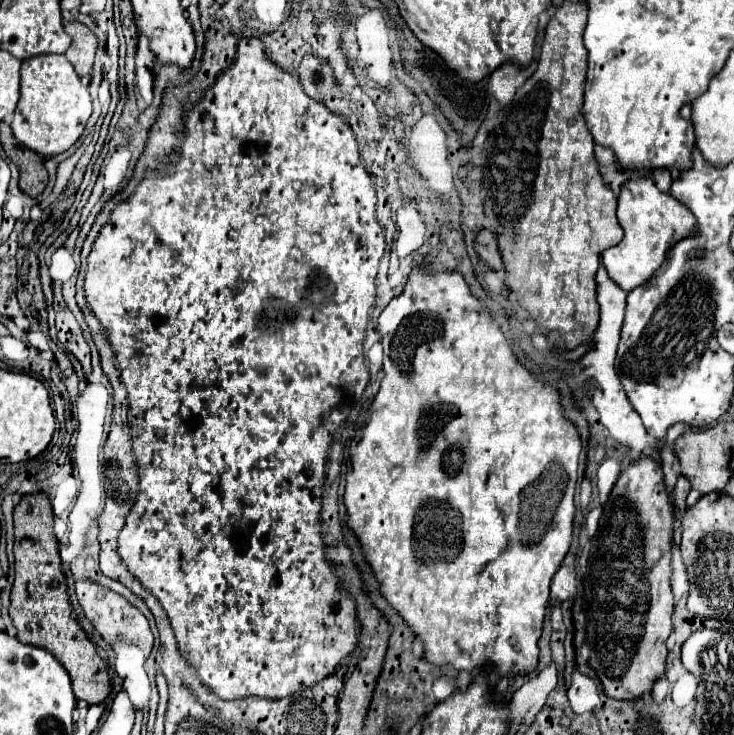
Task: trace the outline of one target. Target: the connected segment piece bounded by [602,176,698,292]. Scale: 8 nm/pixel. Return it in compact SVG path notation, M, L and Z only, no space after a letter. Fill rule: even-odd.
M648 176L630 180L622 186L618 198L618 222L624 230L624 238L620 244L602 252L602 264L606 266L610 280L614 280L624 292L646 284L664 262L668 248L698 232L694 214L670 194L660 192Z

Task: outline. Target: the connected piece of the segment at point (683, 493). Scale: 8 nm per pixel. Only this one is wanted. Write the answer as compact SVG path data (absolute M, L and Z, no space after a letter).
M680 476L678 482L676 482L676 488L674 488L674 506L680 512L686 510L686 496L688 496L688 492L690 492L690 482L684 476Z

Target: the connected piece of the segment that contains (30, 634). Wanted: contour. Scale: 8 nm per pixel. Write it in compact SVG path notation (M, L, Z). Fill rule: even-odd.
M42 492L28 494L14 508L14 570L16 580L10 594L10 618L18 630L16 638L24 644L40 646L54 654L72 678L72 688L78 700L88 704L102 704L110 694L108 666L100 658L94 644L90 644L86 632L72 620L72 604L68 600L66 576L58 554L58 540L52 532L54 512L50 498Z

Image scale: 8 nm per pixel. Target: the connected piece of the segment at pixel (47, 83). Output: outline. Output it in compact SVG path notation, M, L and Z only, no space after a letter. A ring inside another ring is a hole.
M42 54L28 58L20 69L20 100L12 120L12 132L28 150L44 158L62 154L74 146L82 136L84 126L92 114L92 100L88 88L82 86L74 66L62 54Z

